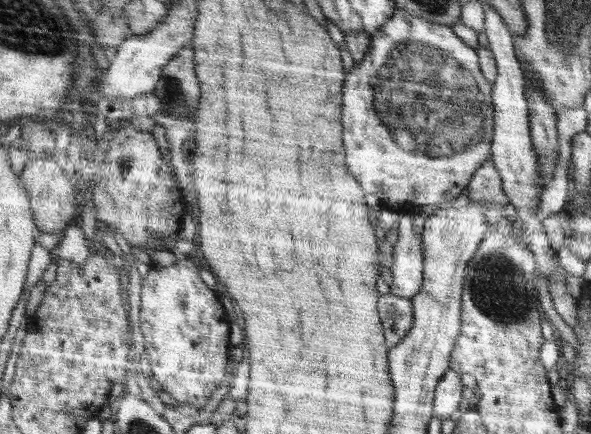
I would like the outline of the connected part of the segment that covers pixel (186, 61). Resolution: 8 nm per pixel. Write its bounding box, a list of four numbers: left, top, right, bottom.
[153,45,201,118]

